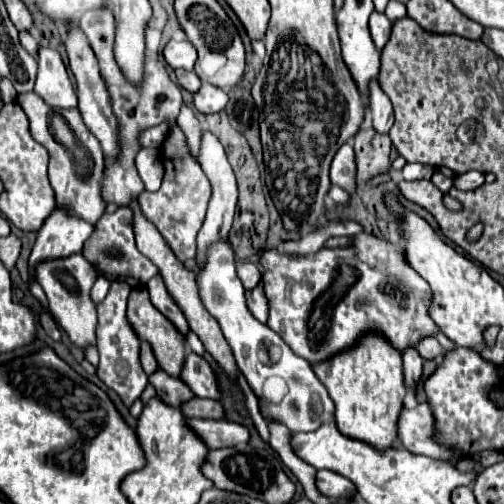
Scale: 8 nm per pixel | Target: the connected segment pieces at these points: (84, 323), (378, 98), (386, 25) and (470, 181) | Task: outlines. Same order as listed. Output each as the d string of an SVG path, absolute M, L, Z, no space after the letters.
M74 254L62 260L42 262L42 266L38 266L36 270L36 276L42 290L46 292L54 320L68 334L70 342L82 350L86 350L88 346L94 346L98 316L96 316L96 304L90 298L90 288L98 278L98 270L94 270L94 266L90 266L90 262L86 262L82 254Z
M378 80L370 82L370 118L372 118L372 128L378 134L388 134L394 124L392 104L388 96L382 92Z
M372 12L372 16L370 16L370 34L372 34L374 46L376 46L378 52L380 52L380 50L384 48L384 44L388 42L390 30L392 30L392 22L386 18L386 14Z
M466 172L466 174L454 178L454 186L462 191L474 190L483 185L484 182L485 175L482 172Z

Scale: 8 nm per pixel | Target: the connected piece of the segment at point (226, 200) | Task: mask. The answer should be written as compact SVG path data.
M208 130L202 136L202 146L200 146L200 166L204 170L204 174L208 176L210 184L212 184L212 198L210 198L210 206L208 206L208 214L204 220L204 226L198 232L198 250L196 250L196 268L202 268L206 264L206 250L210 250L212 244L218 244L218 240L226 240L230 226L232 226L232 218L236 212L236 200L238 200L238 188L236 188L236 178L232 172L232 166L226 158L226 152L220 144L220 140L210 134Z

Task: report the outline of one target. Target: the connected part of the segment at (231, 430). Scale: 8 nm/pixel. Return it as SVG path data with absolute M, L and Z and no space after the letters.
M190 418L186 420L186 426L194 428L194 434L200 434L204 438L202 442L208 448L226 448L226 446L234 446L240 442L248 442L250 438L248 428L236 422L228 422L228 420L210 422L202 418Z

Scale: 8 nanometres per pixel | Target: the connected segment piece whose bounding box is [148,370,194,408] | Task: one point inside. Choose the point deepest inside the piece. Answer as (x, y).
(172, 391)

